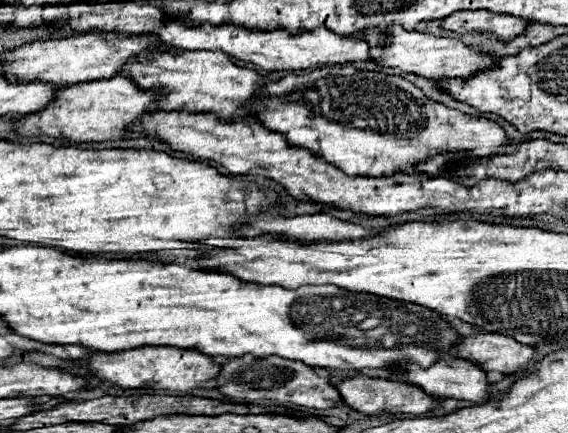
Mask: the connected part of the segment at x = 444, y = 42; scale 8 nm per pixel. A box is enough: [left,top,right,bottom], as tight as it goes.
[355,26,497,80]

